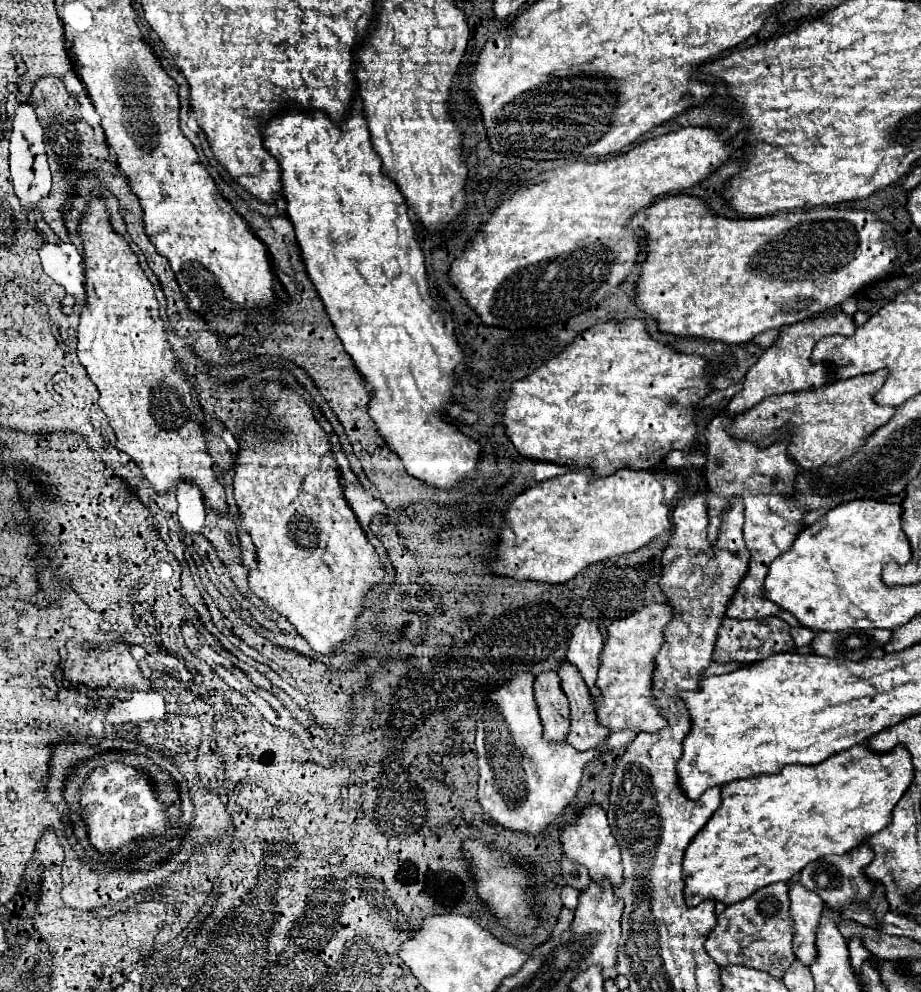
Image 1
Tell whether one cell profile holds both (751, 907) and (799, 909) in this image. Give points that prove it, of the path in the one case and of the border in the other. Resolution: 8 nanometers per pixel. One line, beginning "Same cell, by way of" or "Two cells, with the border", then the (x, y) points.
Two cells, with the border (789, 883), (789, 917), (792, 919), (793, 922), (792, 944), (794, 954), (796, 955), (796, 959)

